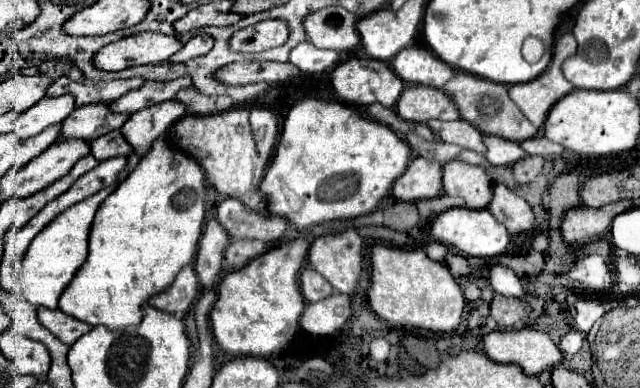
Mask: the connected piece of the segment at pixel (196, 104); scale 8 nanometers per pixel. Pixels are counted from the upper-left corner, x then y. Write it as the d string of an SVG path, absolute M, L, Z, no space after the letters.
M192 87L176 93L174 99L186 105L188 115L202 115L202 117L204 115L218 115L218 113L224 113L232 107L230 97L204 97L202 93L196 93L196 89L192 89Z

